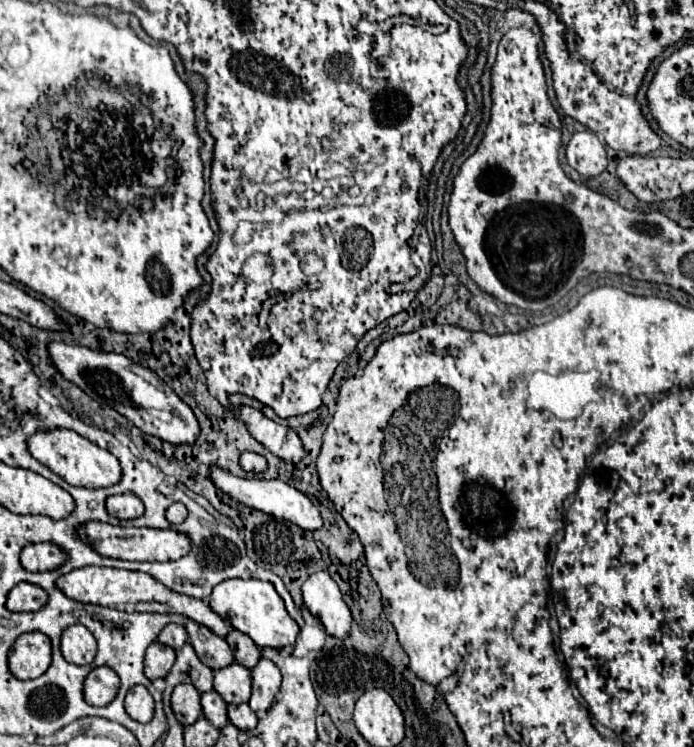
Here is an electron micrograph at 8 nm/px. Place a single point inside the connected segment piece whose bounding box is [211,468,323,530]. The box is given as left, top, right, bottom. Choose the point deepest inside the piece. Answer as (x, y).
(275, 497)

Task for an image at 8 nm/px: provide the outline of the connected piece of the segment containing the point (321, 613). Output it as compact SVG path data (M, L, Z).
M315 572L303 584L303 602L307 610L317 616L327 634L335 638L347 638L351 632L351 610L343 600L337 582L329 572Z

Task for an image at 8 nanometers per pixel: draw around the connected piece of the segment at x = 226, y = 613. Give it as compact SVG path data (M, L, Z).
M241 578L225 580L225 582L221 582L221 584L217 584L213 588L211 598L209 598L209 606L219 616L229 620L229 624L235 630L251 636L253 642L259 648L291 646L295 642L297 634L299 634L297 622L285 610L285 602L277 594L277 590L275 590L275 586L271 582L263 582L263 580L255 580L255 578L249 578L249 580L241 580Z

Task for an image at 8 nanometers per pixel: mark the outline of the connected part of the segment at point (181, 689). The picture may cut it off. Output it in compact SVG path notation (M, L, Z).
M179 684L171 696L171 708L177 720L189 726L201 716L201 694L193 684Z

